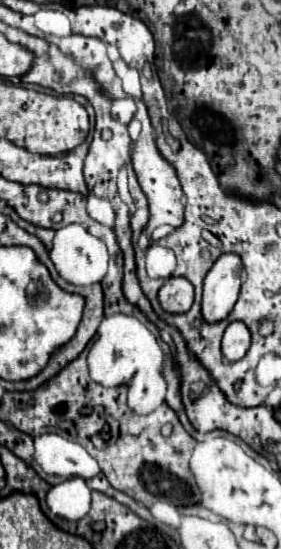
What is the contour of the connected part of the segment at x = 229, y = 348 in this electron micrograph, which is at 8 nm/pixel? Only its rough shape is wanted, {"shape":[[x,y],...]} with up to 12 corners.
{"shape":[[230,322],[222,336],[222,354],[238,362],[250,348],[244,322]]}

